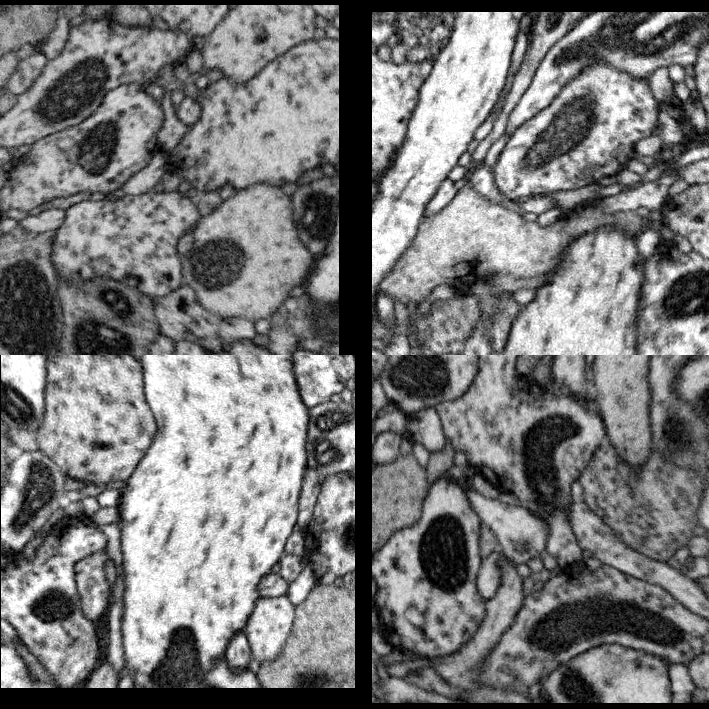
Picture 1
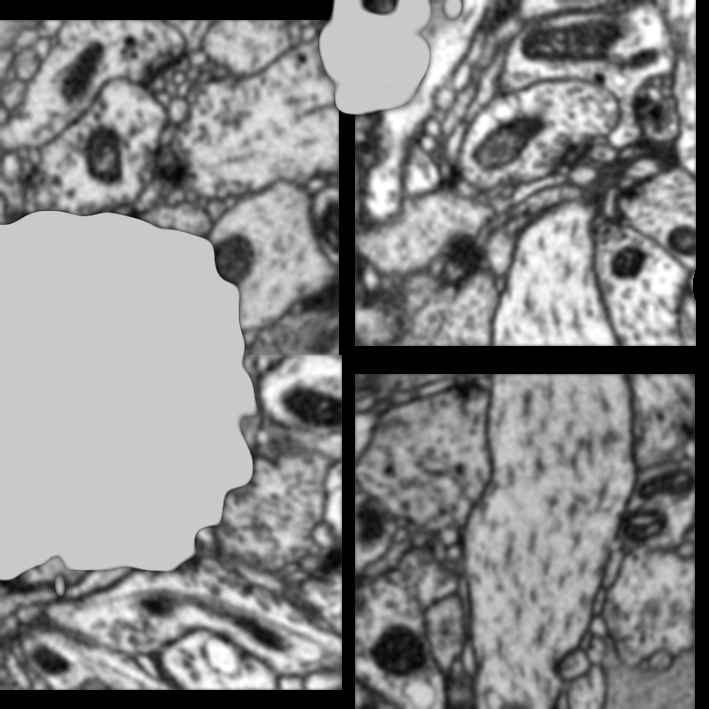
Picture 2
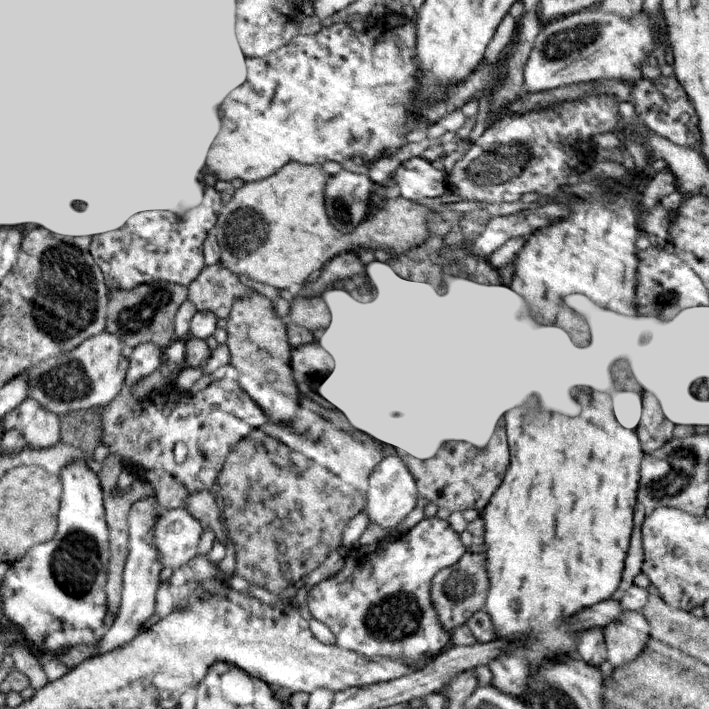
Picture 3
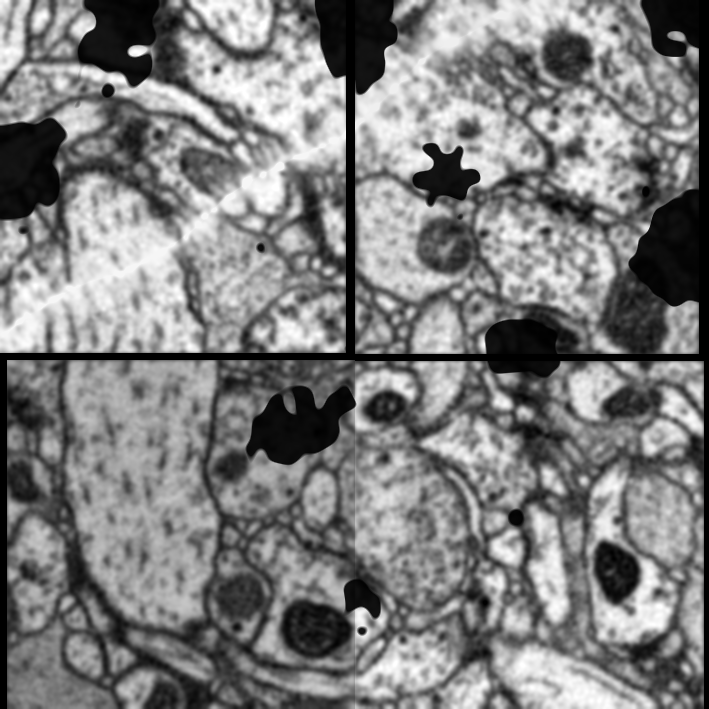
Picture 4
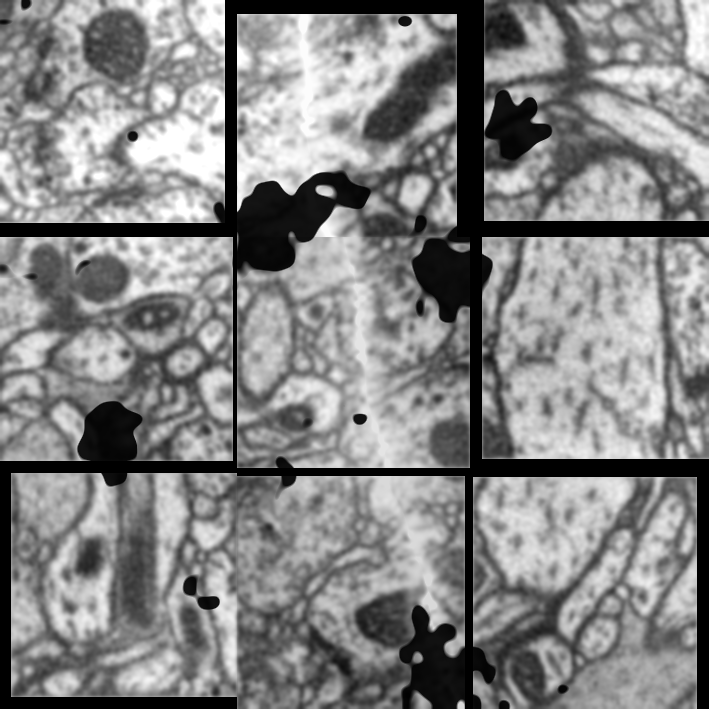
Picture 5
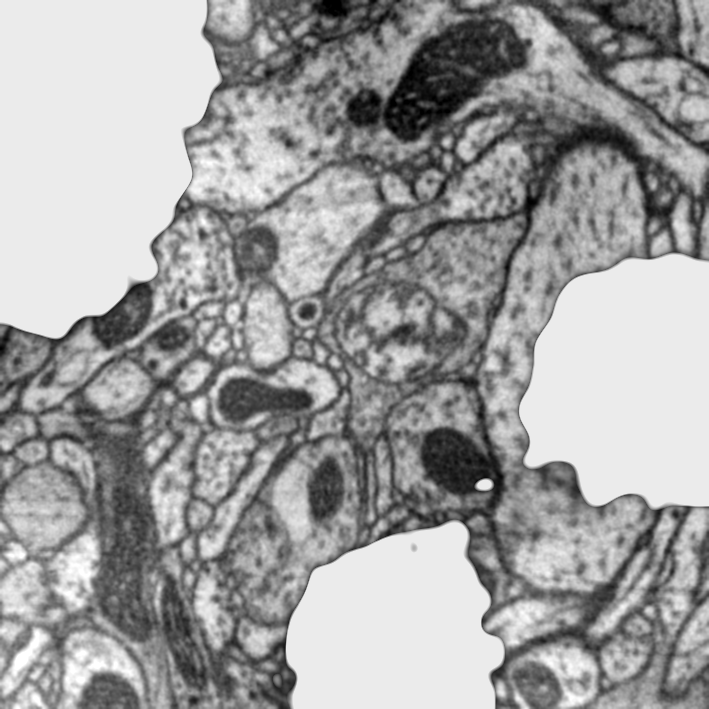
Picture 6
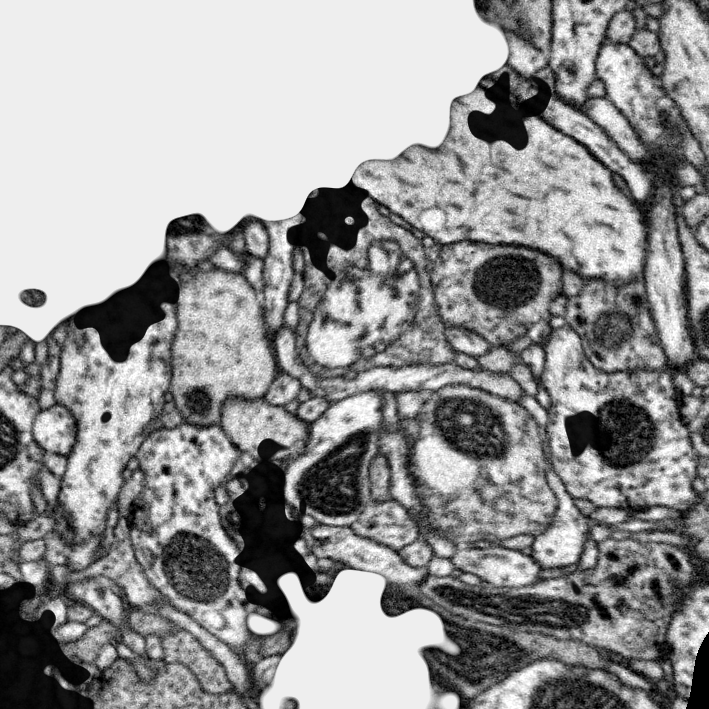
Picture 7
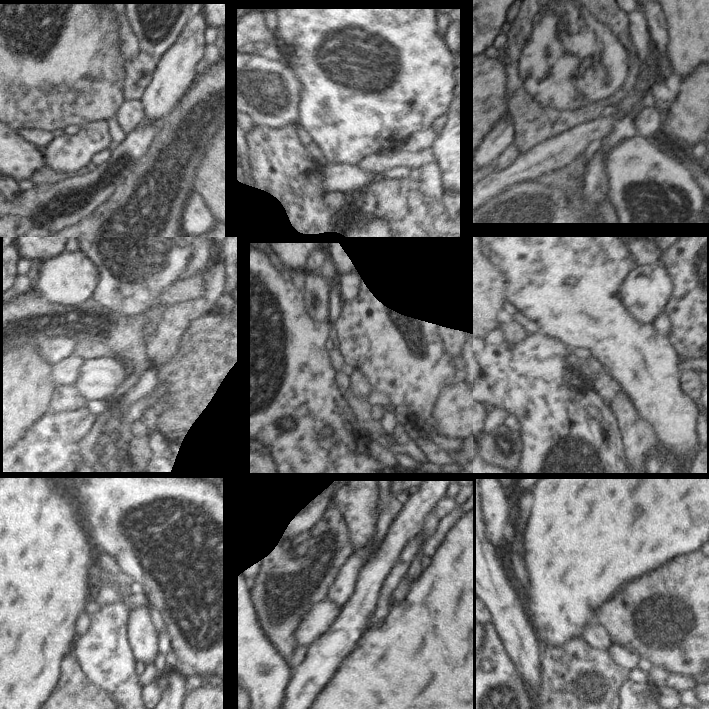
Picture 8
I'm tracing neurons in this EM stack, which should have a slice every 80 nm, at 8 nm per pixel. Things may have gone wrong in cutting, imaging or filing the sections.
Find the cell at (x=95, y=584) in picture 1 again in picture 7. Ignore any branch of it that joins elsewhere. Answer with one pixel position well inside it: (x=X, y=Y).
(x=615, y=328)

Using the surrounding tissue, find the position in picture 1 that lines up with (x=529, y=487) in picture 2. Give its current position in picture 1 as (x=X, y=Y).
(x=206, y=441)

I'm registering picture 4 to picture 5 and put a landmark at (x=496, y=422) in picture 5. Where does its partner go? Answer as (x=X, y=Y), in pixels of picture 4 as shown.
(x=211, y=450)

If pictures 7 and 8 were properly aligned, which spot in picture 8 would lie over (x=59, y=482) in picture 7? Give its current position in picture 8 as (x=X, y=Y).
(x=668, y=331)

